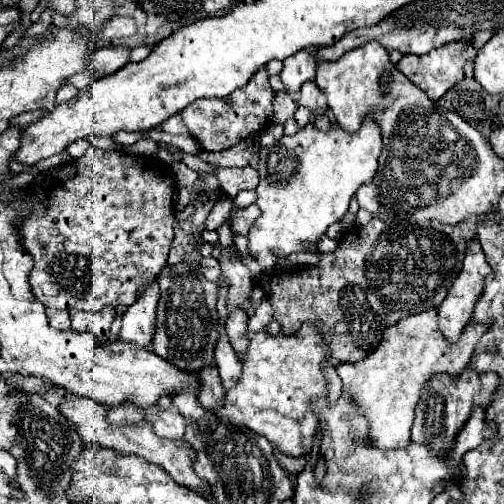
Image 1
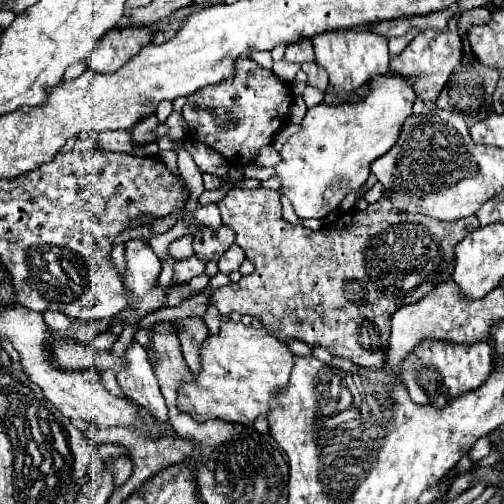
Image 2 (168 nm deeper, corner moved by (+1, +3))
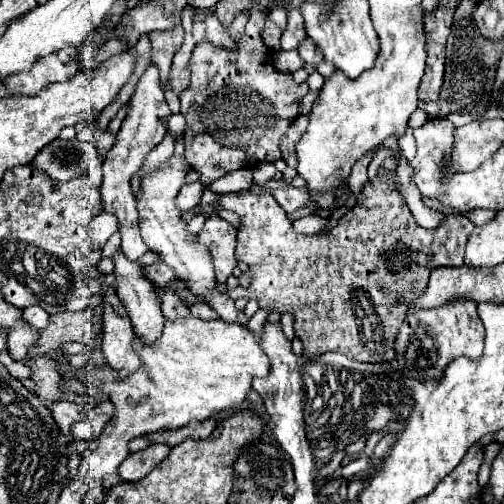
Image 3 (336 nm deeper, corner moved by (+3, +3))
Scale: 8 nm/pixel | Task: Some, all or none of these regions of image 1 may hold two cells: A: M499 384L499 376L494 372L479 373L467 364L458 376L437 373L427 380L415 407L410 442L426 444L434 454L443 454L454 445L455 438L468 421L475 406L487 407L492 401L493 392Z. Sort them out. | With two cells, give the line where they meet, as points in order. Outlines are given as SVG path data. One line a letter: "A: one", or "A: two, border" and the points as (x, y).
A: one

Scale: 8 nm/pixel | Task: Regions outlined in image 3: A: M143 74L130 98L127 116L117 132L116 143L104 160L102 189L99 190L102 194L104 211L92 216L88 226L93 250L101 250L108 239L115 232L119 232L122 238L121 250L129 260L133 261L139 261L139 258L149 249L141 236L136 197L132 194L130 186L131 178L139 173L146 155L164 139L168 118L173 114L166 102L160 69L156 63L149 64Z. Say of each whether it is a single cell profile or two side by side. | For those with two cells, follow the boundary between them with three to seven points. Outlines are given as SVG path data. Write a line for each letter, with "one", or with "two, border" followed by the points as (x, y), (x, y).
A: two, border (104, 211), (113, 215), (118, 222), (119, 231)

